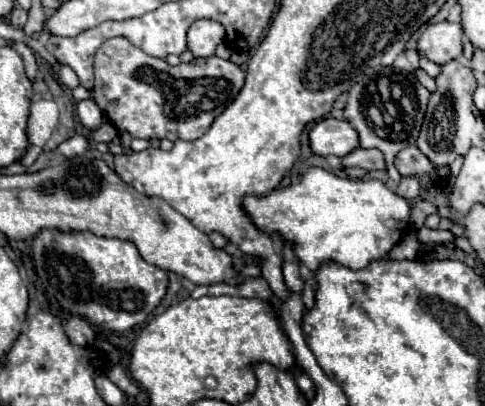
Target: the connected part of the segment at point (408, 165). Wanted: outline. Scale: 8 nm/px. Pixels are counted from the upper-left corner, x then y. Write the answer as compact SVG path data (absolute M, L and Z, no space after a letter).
M408 146L404 148L396 160L394 160L398 172L402 176L422 176L426 172L430 172L434 166L432 162L428 162L428 158L416 148L416 146Z

